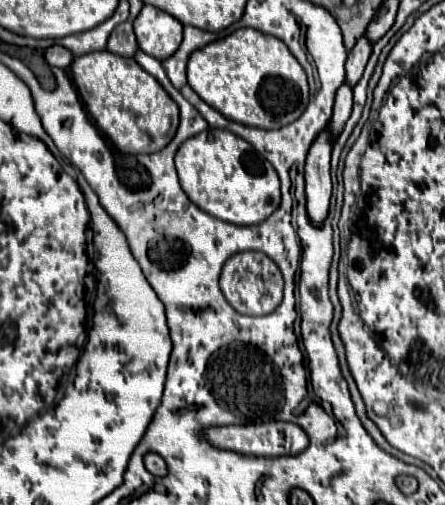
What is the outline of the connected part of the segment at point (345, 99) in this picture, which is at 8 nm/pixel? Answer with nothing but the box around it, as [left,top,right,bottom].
[330,83,352,139]

